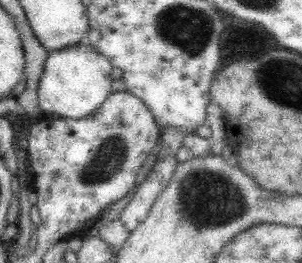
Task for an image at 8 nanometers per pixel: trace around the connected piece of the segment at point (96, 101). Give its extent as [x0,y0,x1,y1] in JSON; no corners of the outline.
[37,44,112,119]

